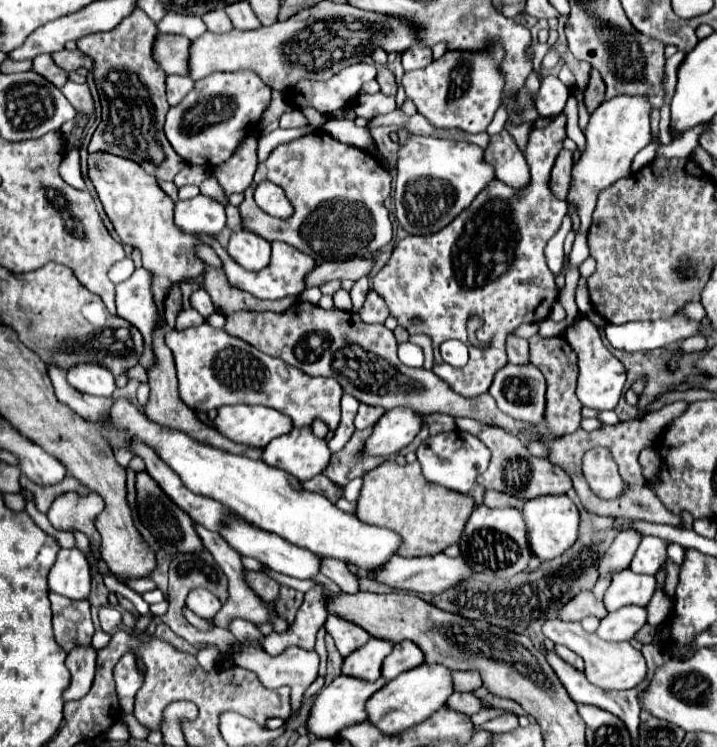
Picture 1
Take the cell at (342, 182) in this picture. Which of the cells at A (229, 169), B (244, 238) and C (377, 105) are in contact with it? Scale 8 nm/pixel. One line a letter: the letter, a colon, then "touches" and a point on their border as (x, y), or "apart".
A: touches (252, 178)
B: touches (255, 234)
C: apart

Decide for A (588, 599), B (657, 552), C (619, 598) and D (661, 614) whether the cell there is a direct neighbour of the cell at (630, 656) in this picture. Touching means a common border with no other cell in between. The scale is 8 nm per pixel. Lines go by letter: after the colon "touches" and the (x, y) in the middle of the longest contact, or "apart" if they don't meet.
A: touches (568, 620)
B: apart
C: apart
D: apart

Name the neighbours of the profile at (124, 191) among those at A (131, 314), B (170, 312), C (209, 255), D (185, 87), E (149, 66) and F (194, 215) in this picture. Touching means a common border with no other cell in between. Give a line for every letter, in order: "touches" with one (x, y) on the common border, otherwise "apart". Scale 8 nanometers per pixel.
A: touches (151, 291)
B: touches (164, 300)
C: touches (198, 256)
D: apart
E: touches (130, 159)
F: touches (177, 226)

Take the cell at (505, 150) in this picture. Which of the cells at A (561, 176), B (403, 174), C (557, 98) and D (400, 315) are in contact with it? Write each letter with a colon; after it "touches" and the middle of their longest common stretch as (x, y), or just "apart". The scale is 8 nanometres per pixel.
A: apart
B: touches (489, 163)
C: apart
D: touches (528, 178)

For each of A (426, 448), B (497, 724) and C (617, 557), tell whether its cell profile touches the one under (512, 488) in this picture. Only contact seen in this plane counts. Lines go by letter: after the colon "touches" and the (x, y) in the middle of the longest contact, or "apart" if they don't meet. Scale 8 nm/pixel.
A: touches (483, 444)
B: apart
C: apart

